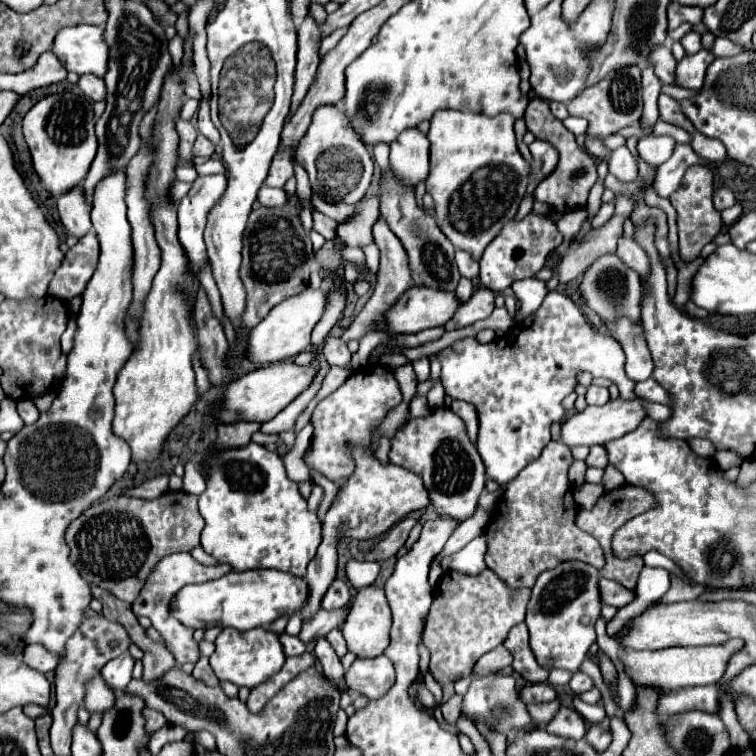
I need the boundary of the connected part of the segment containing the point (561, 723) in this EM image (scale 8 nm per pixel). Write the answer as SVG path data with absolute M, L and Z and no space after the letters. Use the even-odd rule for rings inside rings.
M561 706L561 710L555 714L555 718L547 724L547 732L555 734L555 736L561 736L561 738L581 740L587 732L587 724L575 708Z

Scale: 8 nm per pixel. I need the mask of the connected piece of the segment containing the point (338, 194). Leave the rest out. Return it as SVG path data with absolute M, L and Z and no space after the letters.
M325 104L313 112L311 126L297 148L297 162L307 170L313 192L327 198L327 202L345 204L357 204L367 194L375 170L371 154L337 104Z

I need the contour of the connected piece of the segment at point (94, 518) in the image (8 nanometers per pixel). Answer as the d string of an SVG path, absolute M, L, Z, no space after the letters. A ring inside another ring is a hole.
M181 490L165 492L151 500L111 496L109 500L95 502L75 518L65 532L65 542L71 548L71 562L89 584L105 588L119 600L131 604L161 558L173 552L191 552L199 546L203 526L197 496Z

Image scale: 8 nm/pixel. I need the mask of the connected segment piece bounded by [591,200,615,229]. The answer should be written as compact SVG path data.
M615 200L607 203L602 203L599 212L592 219L592 228L599 228L614 214Z

